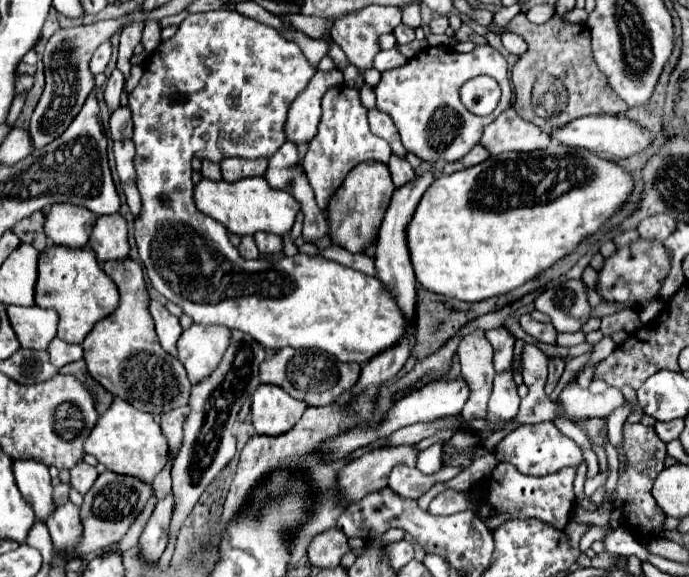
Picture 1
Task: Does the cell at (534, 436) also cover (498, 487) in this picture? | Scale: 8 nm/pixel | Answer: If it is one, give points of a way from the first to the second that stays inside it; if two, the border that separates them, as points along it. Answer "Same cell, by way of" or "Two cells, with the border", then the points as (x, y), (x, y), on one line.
Two cells, with the border (501, 462), (515, 465), (522, 473), (533, 475), (534, 477), (551, 475), (563, 468), (576, 468)

